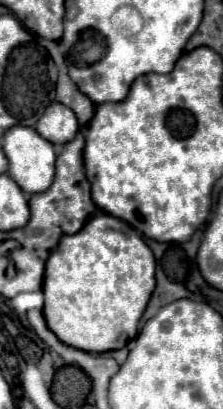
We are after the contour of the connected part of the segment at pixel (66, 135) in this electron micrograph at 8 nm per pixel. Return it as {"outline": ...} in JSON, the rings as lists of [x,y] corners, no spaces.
{"outline":[[[50,103],[46,113],[40,117],[36,131],[50,143],[68,143],[78,131],[78,121],[72,109],[66,109],[62,103]]]}

